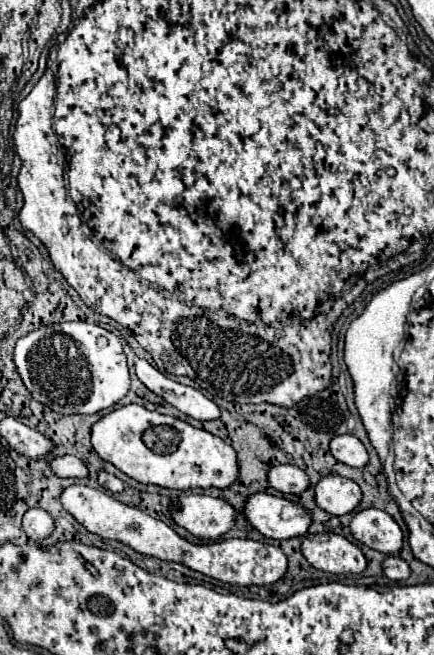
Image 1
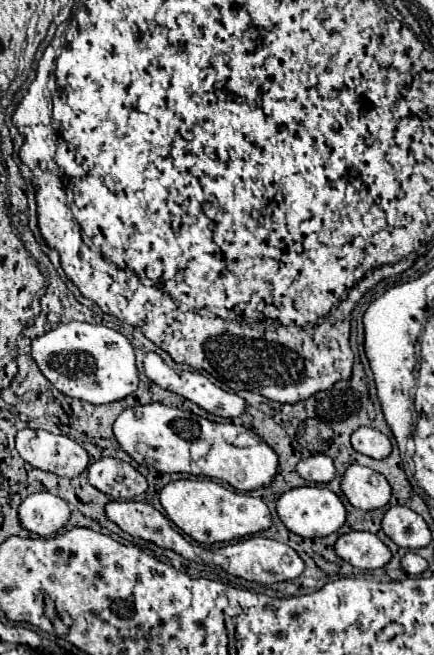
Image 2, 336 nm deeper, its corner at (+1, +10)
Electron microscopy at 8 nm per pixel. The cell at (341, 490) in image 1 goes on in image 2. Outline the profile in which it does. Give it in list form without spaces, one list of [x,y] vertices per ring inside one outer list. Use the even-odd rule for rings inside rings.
[[[349,465],[341,489],[351,505],[363,511],[385,507],[391,499],[391,485],[387,479],[363,465]]]

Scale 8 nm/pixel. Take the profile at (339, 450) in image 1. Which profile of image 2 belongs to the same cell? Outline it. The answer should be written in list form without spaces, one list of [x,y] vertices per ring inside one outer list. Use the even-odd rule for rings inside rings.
[[[361,427],[351,435],[351,443],[353,449],[373,457],[373,459],[385,459],[391,453],[391,441],[387,435],[383,435],[381,431],[373,429],[373,427]]]

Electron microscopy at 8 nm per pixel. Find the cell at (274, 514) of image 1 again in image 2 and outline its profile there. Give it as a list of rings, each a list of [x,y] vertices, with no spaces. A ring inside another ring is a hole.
[[[297,487],[283,493],[277,501],[277,513],[285,527],[301,537],[325,537],[335,533],[347,519],[343,501],[327,487]]]

